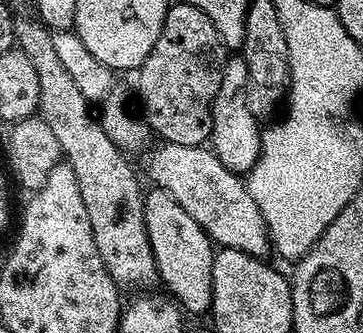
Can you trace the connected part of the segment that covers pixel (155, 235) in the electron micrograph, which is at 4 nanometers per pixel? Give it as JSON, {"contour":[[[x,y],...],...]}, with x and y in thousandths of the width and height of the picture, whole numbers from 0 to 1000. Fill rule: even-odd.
{"contour":[[[430,565],[413,574],[399,583],[399,670],[441,856],[457,859],[452,868],[512,946],[573,946],[587,928],[581,805],[592,730],[576,718],[570,697],[559,697],[559,685],[548,685],[548,670],[501,625],[493,601],[471,589],[471,577]]]}

